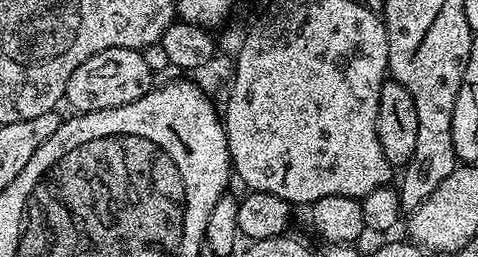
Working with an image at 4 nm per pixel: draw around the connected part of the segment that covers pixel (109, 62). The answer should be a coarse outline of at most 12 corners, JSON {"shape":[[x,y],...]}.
{"shape":[[143,51],[86,58],[66,104],[79,114],[138,102],[154,87]]}

